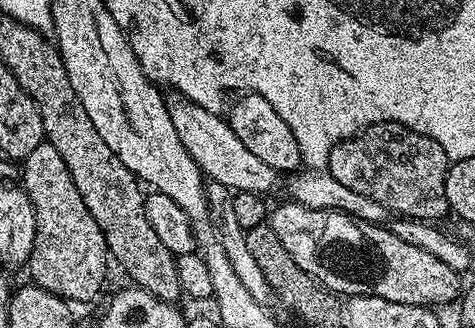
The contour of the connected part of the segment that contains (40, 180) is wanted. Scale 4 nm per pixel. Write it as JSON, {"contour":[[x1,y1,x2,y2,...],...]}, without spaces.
{"contour":[[48,141,35,145,23,161,19,179,31,197,37,222,35,245,27,264,33,278,30,280,47,289,47,293,69,300,70,304,91,302,105,283,109,263,111,267,109,246,103,237,103,229,95,225,95,217,91,217,87,205,83,205,83,197,79,197,79,189,75,189,75,181,71,181,71,173,63,157,59,157,59,149]]}

